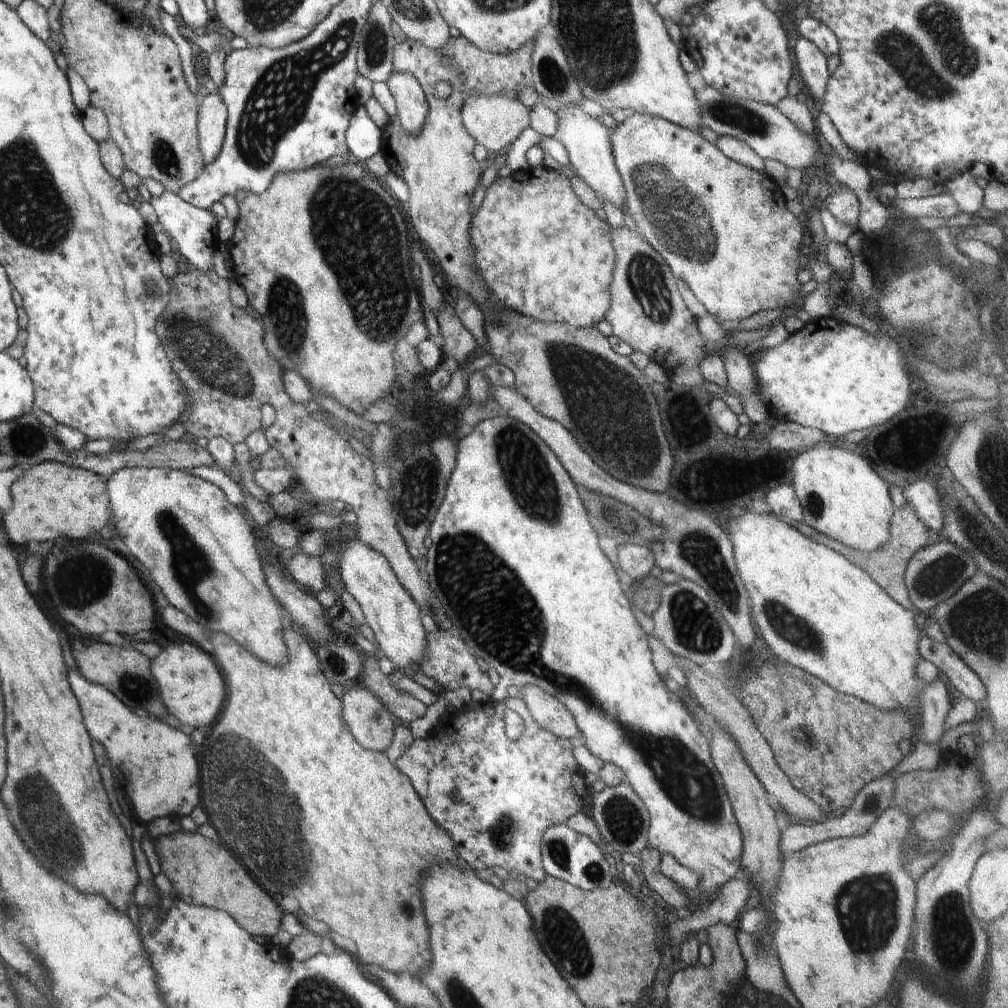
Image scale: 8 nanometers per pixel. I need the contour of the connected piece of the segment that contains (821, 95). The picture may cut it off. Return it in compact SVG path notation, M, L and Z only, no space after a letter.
M804 37L796 42L794 54L802 86L807 90L808 96L818 104L823 104L830 77L826 67L827 58L820 52L819 47Z

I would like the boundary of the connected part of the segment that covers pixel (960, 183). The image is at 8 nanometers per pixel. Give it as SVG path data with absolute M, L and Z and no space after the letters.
M970 171L954 175L945 183L945 188L958 203L961 212L978 214L982 211L984 191L975 183Z

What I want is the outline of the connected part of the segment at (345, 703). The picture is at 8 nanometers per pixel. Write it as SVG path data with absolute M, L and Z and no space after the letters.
M361 685L345 692L341 703L342 716L356 742L365 749L385 752L393 741L395 726L383 702Z

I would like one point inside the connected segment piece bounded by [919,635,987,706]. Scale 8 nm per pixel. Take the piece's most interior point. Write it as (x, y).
(960, 675)

